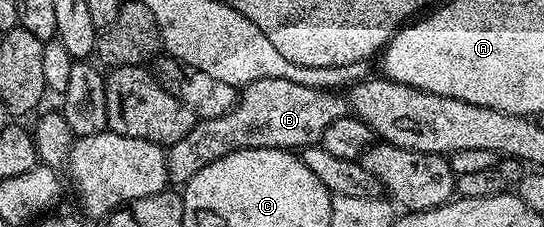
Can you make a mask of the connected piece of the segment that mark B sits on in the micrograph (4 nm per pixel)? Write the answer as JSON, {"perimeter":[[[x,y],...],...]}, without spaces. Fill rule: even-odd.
{"perimeter":[[[262,78],[252,82],[249,88],[242,91],[235,109],[230,113],[220,118],[196,121],[195,127],[187,135],[169,147],[166,151],[167,177],[172,183],[186,184],[190,178],[197,176],[197,172],[201,172],[201,168],[213,164],[213,160],[234,150],[249,150],[252,146],[268,146],[274,150],[314,146],[338,118],[344,117],[345,102],[344,99],[342,102],[339,97],[338,93],[297,84],[293,80],[285,80],[284,78]]]}

